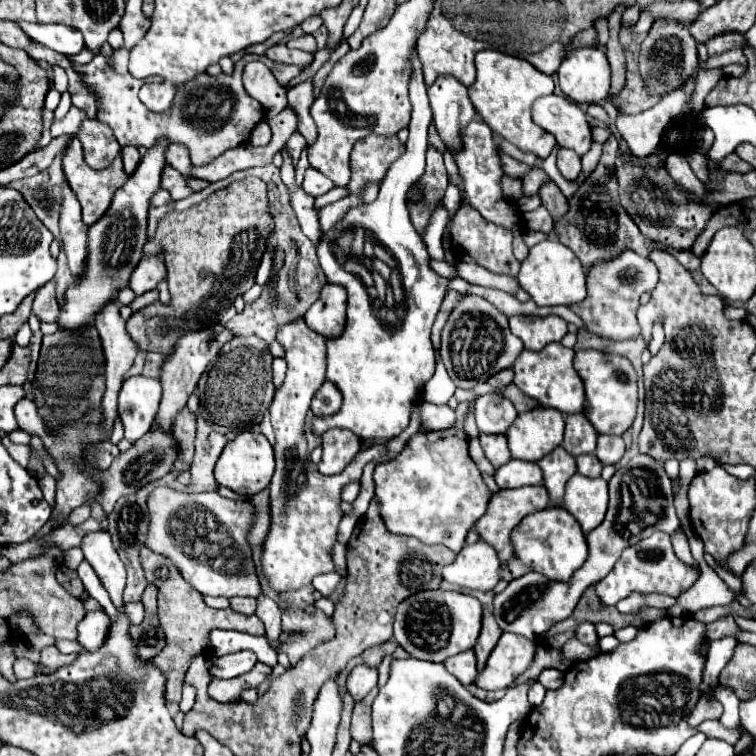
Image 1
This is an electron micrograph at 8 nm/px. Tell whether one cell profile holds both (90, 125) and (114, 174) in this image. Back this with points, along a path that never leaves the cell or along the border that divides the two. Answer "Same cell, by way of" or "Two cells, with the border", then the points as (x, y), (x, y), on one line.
Two cells, with the border (74, 136), (81, 142), (86, 164), (89, 164), (90, 168), (94, 170), (107, 168), (120, 152)

